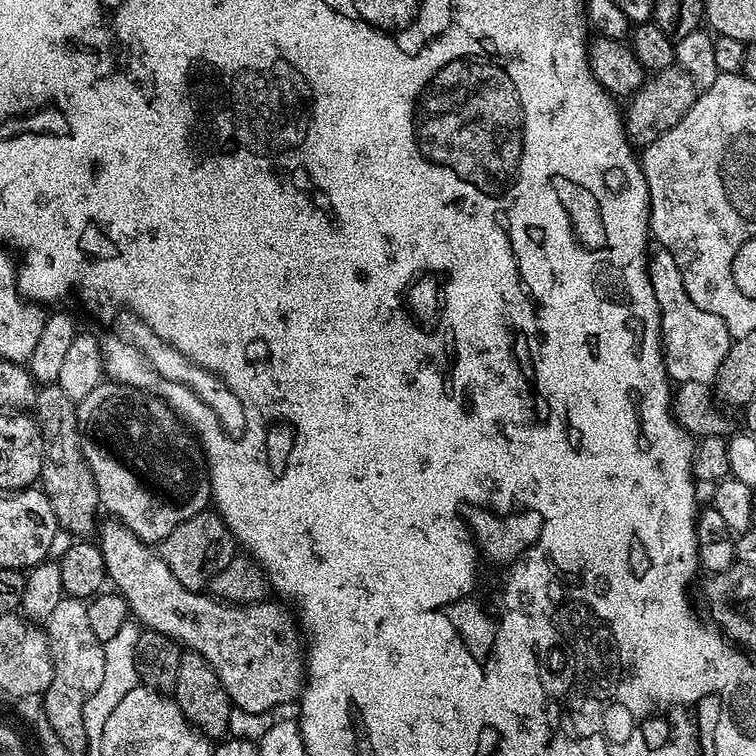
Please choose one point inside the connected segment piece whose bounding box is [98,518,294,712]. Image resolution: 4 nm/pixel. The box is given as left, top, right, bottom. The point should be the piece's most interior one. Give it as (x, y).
(244, 644)

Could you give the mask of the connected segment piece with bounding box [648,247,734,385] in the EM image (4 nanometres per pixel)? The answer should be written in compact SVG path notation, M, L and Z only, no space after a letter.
M657 247L649 255L648 273L650 286L654 288L654 298L658 300L660 307L660 342L664 353L664 369L668 372L669 381L677 385L686 382L702 382L711 385L718 374L718 366L722 366L722 358L726 358L734 339L728 332L726 322L722 322L718 314L710 314L702 310L702 306L694 306L694 302L690 300L690 294L686 294L682 286L682 274L678 274L678 266L665 248Z

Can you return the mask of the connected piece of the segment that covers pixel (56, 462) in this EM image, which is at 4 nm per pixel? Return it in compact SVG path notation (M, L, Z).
M56 382L43 385L36 394L35 415L42 420L44 433L44 465L38 479L39 487L46 494L56 516L56 523L73 538L88 538L97 531L96 512L100 499L92 472L84 461L82 429L76 420L77 405L64 393Z

